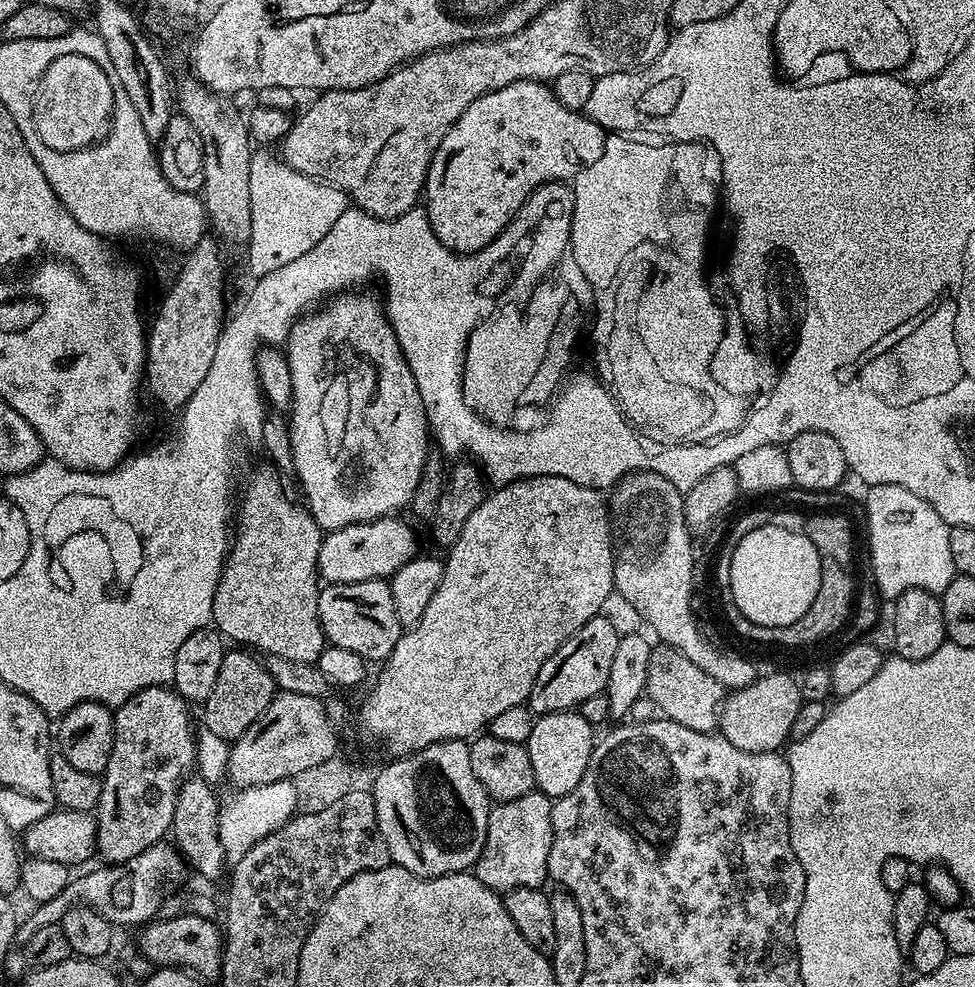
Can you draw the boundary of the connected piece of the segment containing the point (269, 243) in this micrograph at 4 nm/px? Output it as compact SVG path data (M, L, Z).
M257 151L252 157L252 173L250 174L250 202L252 203L252 243L250 251L256 257L252 260L253 277L259 278L270 274L270 270L278 270L278 266L286 266L298 258L301 252L310 250L334 226L347 208L350 207L348 196L333 184L325 180L315 180L312 176L294 170L279 155L271 156L268 152Z

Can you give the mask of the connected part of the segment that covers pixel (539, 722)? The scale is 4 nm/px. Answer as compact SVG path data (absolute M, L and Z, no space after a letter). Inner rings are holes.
M576 710L551 712L533 719L526 747L530 754L530 766L534 766L534 778L539 791L559 798L570 794L570 790L582 782L582 774L586 774L590 754L597 742L597 737L592 736L592 732L594 726Z

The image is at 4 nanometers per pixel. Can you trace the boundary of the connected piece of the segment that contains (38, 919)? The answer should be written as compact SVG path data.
M157 842L143 848L136 856L130 856L121 865L100 866L100 869L88 872L78 878L73 877L63 888L62 893L50 902L37 905L31 916L20 926L23 937L28 937L42 926L57 924L72 907L90 907L114 926L136 924L142 926L157 915L162 904L159 884L163 880L172 880L186 864L179 851L171 843Z

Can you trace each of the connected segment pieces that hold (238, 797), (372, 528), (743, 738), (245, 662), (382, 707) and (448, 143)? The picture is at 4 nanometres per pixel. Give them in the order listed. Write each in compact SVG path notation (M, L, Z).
M289 779L276 783L256 784L232 792L221 799L219 814L220 844L225 853L232 858L239 858L261 838L280 829L295 815L299 805L295 783Z
M399 515L383 516L381 520L367 520L361 524L351 524L345 528L329 531L323 537L321 549L318 552L317 570L319 579L324 584L349 584L363 580L383 580L390 578L406 562L410 562L418 555L416 548L416 532Z
M784 672L757 675L750 686L737 688L725 695L718 717L719 735L738 746L738 750L774 752L783 749L789 743L801 703L800 685L795 675L787 676Z
M225 651L222 666L218 669L218 678L214 681L214 690L210 690L210 698L202 702L203 727L208 728L210 734L229 742L241 736L267 710L278 691L274 678L270 678L265 661L251 651L240 651L244 652Z
M535 476L529 480L514 480L510 484L497 487L489 491L484 500L466 518L466 526L462 526L462 534L458 534L458 542L447 549L444 560L444 573L442 582L438 582L438 590L434 590L434 598L430 598L430 606L416 624L411 625L400 637L394 650L383 661L380 677L372 688L372 693L364 700L360 708L360 728L372 740L381 740L393 753L393 757L407 756L410 752L417 752L431 744L443 740L467 741L487 729L488 723L498 714L510 710L510 706L518 706L527 701L530 690L538 678L538 670L590 618L601 615L608 595L613 595L612 579L614 578L614 528L610 523L609 501L603 491L595 488L584 488L578 482L570 482L570 478L557 476Z
M545 81L510 82L510 86L479 96L450 126L428 167L422 196L425 201L428 199L426 211L438 242L451 252L482 250L518 214L535 188L564 182L560 180L571 181L585 164L594 163L602 154L605 139L605 129L588 119L583 111L562 106Z

